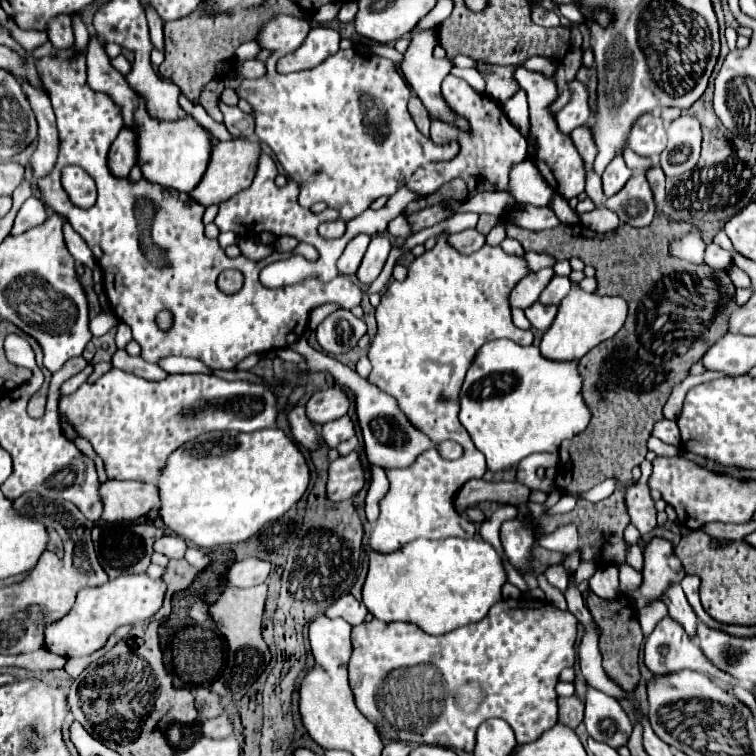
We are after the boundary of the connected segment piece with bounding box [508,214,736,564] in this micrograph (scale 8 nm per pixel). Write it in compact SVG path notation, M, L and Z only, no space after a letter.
M656 214L652 224L646 228L632 228L632 226L622 224L618 230L606 232L606 234L598 234L582 224L574 224L574 226L560 224L558 228L544 230L544 232L530 232L530 230L522 230L514 224L508 224L508 238L516 238L524 246L526 252L530 252L530 250L546 252L546 254L556 256L558 260L564 260L564 258L568 260L572 256L580 258L584 264L590 264L598 270L596 272L596 280L598 280L596 292L598 294L622 296L630 306L626 326L614 338L602 342L598 348L590 350L580 360L580 370L584 376L582 392L584 392L586 404L590 406L592 420L584 432L562 442L560 470L558 470L558 478L556 478L556 480L562 480L562 482L556 482L556 486L562 494L586 492L592 486L596 486L598 482L604 482L606 478L612 478L612 476L618 478L618 490L610 498L606 498L598 504L578 500L576 508L568 514L556 514L556 516L542 514L540 518L536 518L532 522L532 530L534 530L536 538L540 534L556 530L558 526L576 524L578 534L580 534L582 560L598 560L600 564L602 562L608 562L608 564L624 562L626 544L624 544L622 532L630 524L630 516L628 516L628 510L624 504L624 492L632 480L632 468L646 458L646 452L648 452L646 440L650 438L654 424L658 420L664 420L662 408L664 408L672 388L676 384L680 384L688 376L690 366L700 362L702 356L708 352L708 348L714 346L714 342L728 332L728 318L736 308L736 300L734 300L736 288L734 288L730 276L726 272L724 272L724 276L720 276L720 272L714 272L706 264L696 266L696 264L682 262L678 258L668 256L666 246L674 238L680 238L682 234L688 234L692 230L696 230L696 228L688 226L688 222L674 222L674 220L668 220L664 214Z

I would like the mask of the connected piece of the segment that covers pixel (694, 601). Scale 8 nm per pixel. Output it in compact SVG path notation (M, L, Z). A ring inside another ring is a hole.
M684 576L684 580L680 582L680 586L682 586L682 590L684 590L684 594L686 594L688 602L690 602L690 606L694 608L696 616L700 618L700 622L704 622L704 624L710 626L710 628L718 628L720 624L718 624L714 618L710 618L710 616L706 614L706 610L702 608L702 604L700 604L700 596L698 596L700 578L698 578L698 576Z

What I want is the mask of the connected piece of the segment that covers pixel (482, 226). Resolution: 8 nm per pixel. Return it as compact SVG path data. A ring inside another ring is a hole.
M482 214L480 216L480 222L478 222L478 226L476 226L476 230L482 230L482 234L488 234L490 232L490 228L492 226L496 226L498 222L502 222L504 220L504 216L502 218L496 218L496 216L488 216L488 214Z

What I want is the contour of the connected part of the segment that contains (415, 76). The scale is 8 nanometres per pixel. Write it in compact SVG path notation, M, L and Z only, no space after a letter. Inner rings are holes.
M436 28L422 30L422 32L414 34L412 40L410 40L410 46L404 52L404 58L400 62L400 70L402 70L404 78L406 78L406 82L418 94L418 98L424 102L424 106L428 108L428 112L430 112L432 118L442 118L444 122L450 122L450 124L454 124L458 128L466 128L466 120L464 118L458 118L458 114L454 114L446 106L446 102L444 102L444 98L440 94L440 84L450 74L450 70L454 68L454 64L448 58L442 58L442 60L440 58L434 58L434 48L436 46L438 46L438 32L436 32Z

